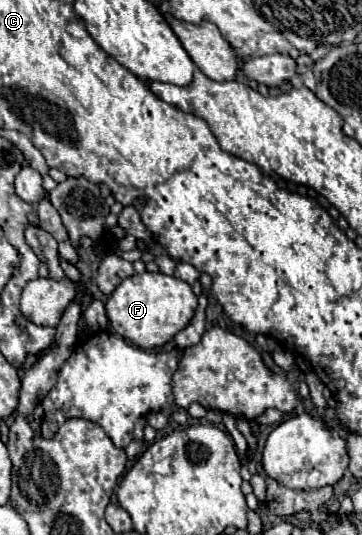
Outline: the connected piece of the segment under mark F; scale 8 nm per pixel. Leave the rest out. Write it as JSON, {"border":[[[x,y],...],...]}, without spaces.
{"border":[[[162,272],[134,274],[122,280],[122,284],[106,300],[106,314],[112,330],[144,350],[164,346],[168,340],[172,340],[178,330],[184,330],[190,324],[196,308],[198,298],[190,284]]]}

